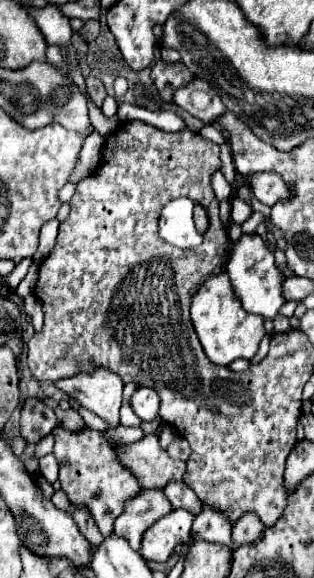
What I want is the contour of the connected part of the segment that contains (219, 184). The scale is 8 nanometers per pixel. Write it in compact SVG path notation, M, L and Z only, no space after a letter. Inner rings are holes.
M216 169L216 171L212 173L212 189L214 189L214 193L216 193L218 199L228 199L230 193L232 193L230 183L224 179L224 175L222 175L220 169Z

